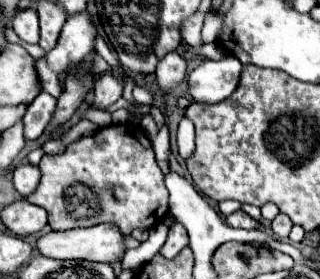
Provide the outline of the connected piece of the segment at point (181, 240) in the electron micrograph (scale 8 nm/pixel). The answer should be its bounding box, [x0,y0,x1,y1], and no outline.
[160,223,188,259]

